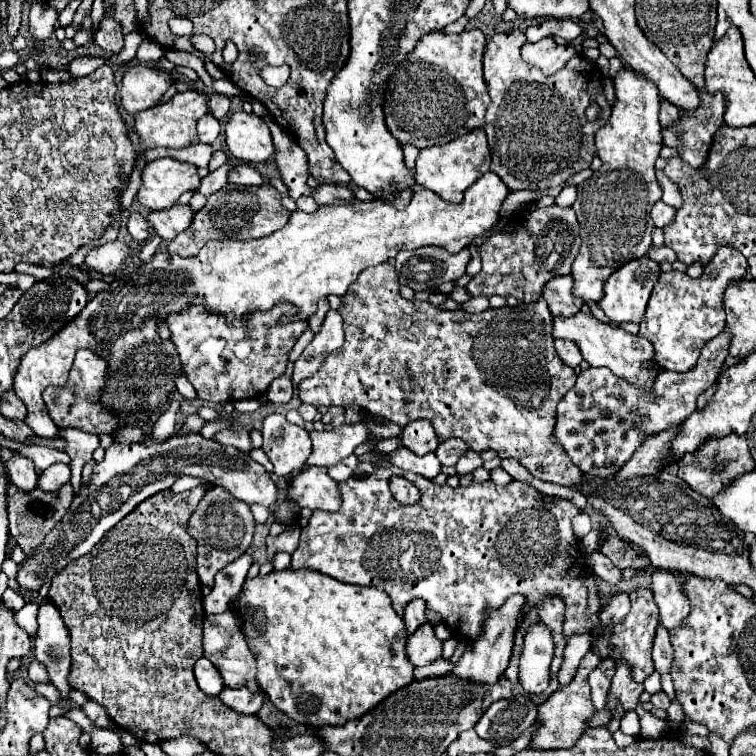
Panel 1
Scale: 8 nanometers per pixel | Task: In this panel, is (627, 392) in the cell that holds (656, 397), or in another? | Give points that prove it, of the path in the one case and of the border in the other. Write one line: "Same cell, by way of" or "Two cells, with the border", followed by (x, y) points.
Same cell, by way of (642, 393)

